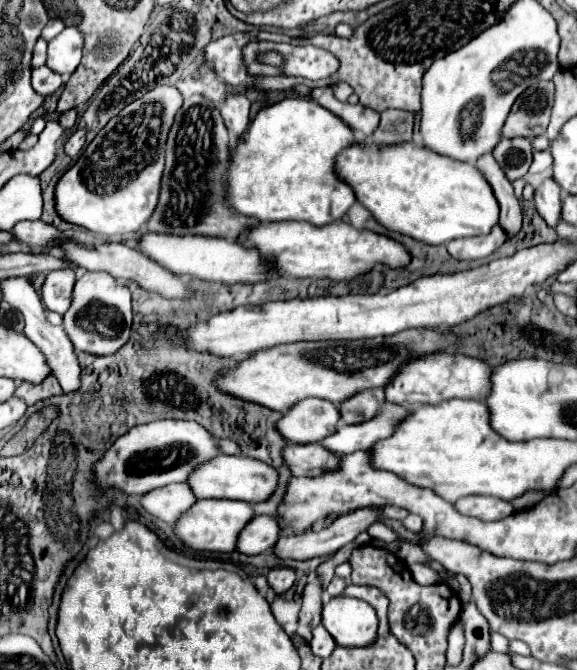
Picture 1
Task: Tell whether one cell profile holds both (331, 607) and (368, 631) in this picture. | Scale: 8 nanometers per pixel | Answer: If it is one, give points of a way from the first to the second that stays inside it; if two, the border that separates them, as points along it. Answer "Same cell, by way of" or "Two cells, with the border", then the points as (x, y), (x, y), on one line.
Same cell, by way of (363, 635)

